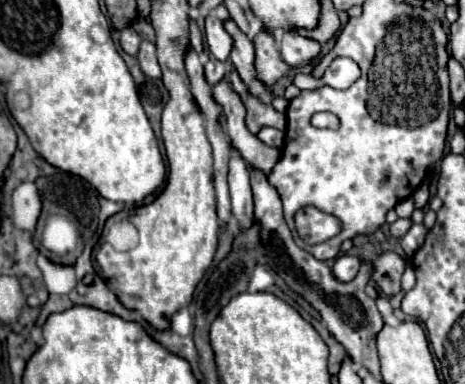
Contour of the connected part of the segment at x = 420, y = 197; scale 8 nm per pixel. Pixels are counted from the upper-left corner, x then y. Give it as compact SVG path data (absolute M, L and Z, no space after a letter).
M419 186L412 198L416 209L426 208L430 199L429 186Z

